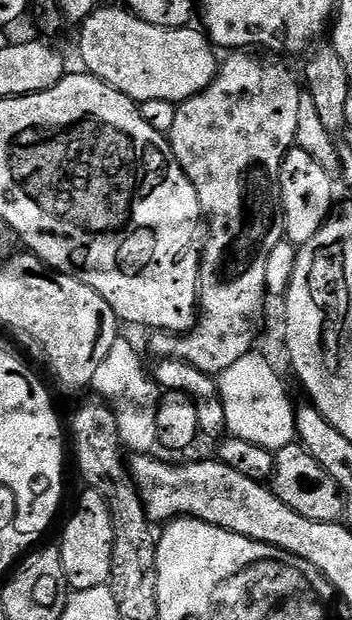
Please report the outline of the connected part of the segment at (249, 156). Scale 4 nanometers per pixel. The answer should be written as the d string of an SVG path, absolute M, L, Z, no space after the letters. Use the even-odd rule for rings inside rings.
M232 51L228 57L219 62L216 78L210 82L206 88L198 95L190 99L179 102L176 106L174 115L174 127L166 134L168 145L172 148L174 159L182 167L182 171L190 179L194 191L198 191L198 203L203 220L206 222L206 240L202 245L200 254L200 292L198 294L198 320L196 326L189 329L187 333L174 334L163 331L156 331L151 334L153 358L167 359L169 361L185 361L198 371L218 375L226 371L226 367L238 363L242 355L253 352L256 336L260 333L260 320L264 317L264 297L269 296L266 283L266 267L270 264L270 253L278 243L285 240L284 232L284 208L280 202L280 165L284 161L284 156L289 149L296 144L296 132L298 131L298 105L299 97L302 92L301 82L296 82L296 77L284 65L279 65L276 61L267 61L264 57L255 57L252 51Z

